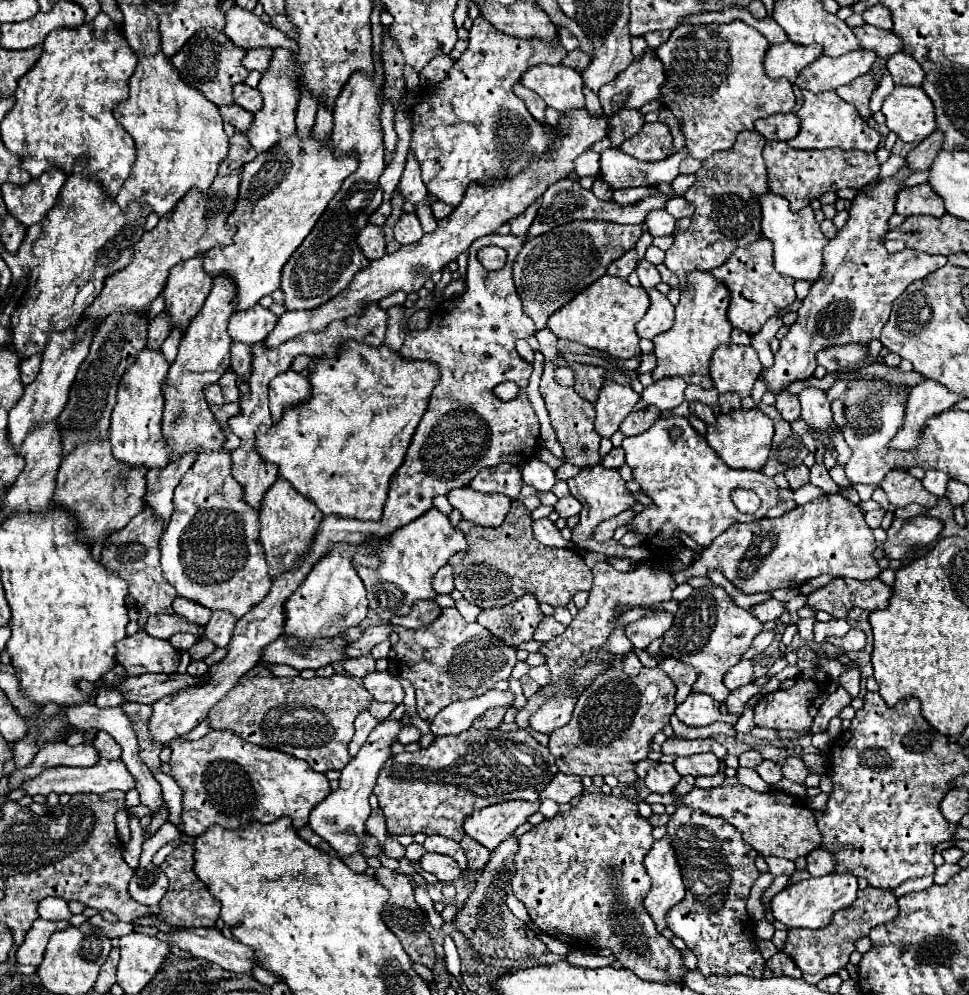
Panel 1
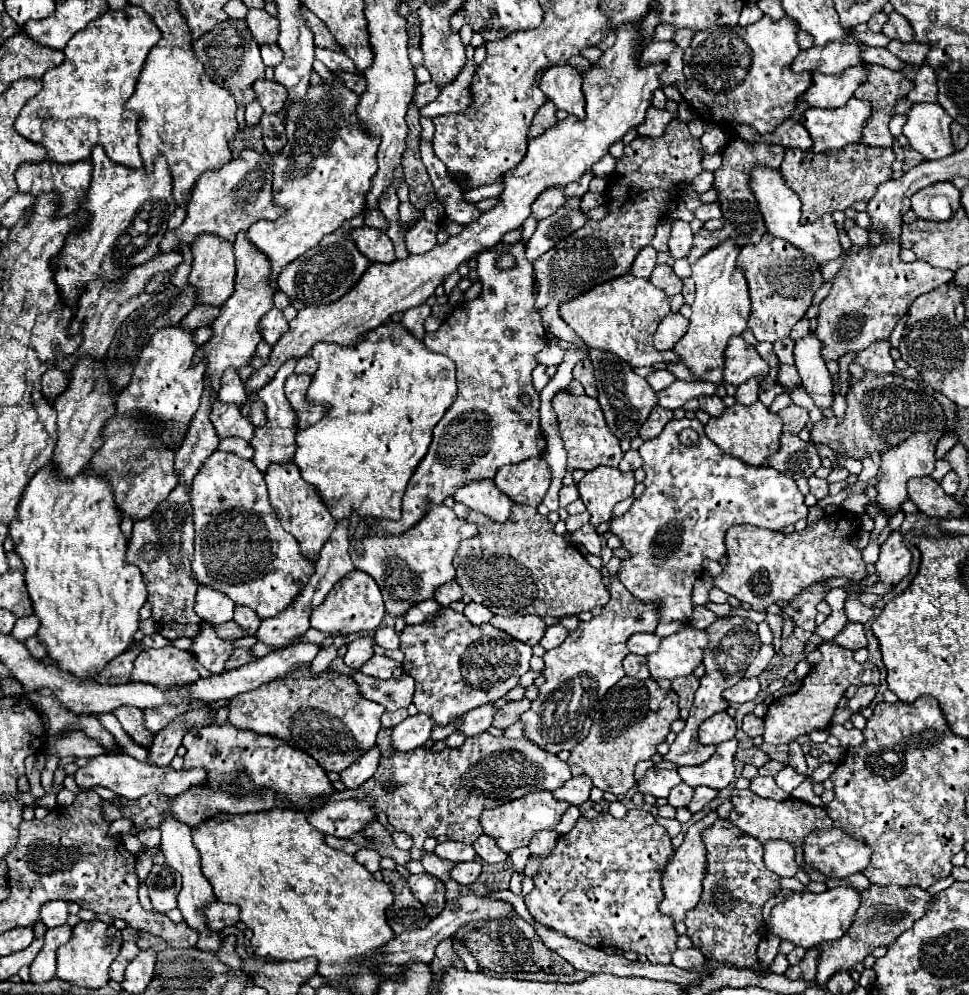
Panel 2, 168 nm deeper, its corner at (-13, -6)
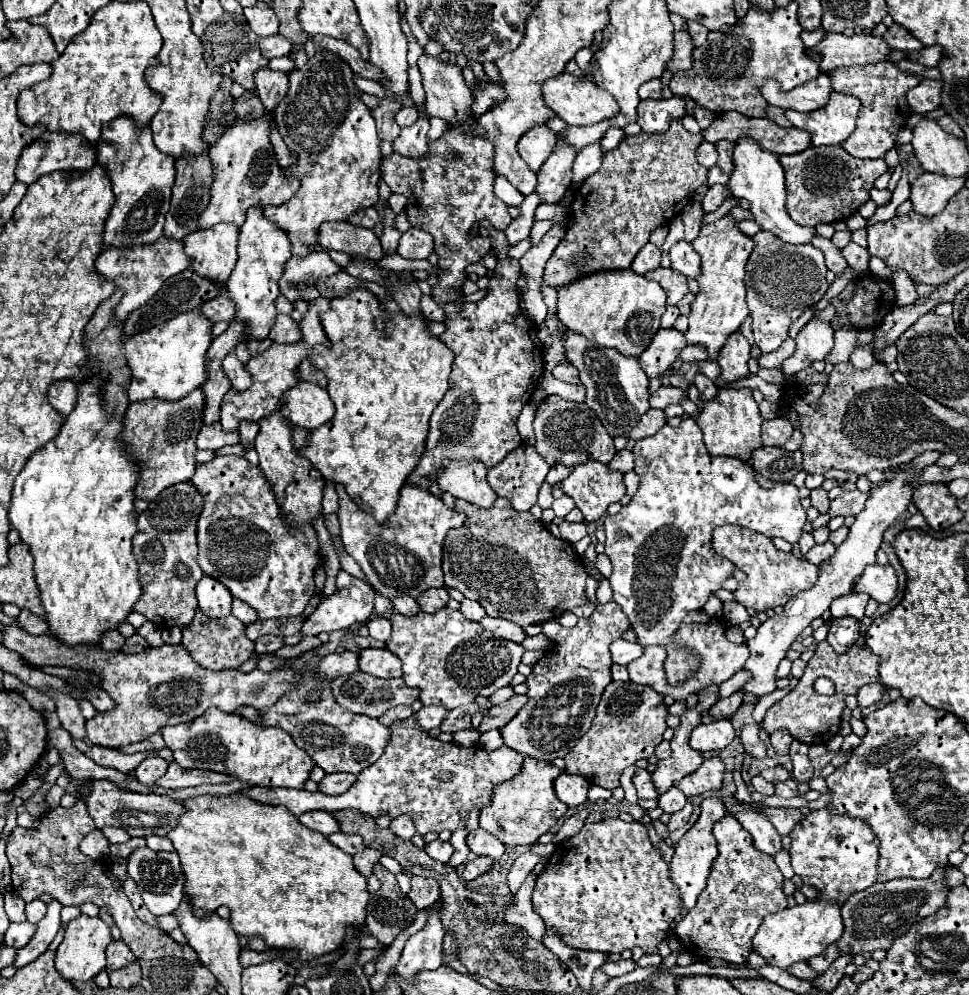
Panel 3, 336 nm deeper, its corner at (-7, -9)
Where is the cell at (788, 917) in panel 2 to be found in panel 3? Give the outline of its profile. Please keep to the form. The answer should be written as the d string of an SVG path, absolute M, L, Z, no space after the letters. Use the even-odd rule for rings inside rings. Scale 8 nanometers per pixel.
M807 901L803 905L787 907L779 913L767 915L753 937L753 951L759 953L769 965L787 971L793 963L821 955L841 935L843 935L841 907L823 901Z

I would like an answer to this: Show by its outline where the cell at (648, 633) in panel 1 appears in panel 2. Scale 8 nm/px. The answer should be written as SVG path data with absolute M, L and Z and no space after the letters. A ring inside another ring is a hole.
M641 632L641 634L633 634L629 638L629 652L631 654L641 654L641 656L649 656L651 652L655 652L661 646L661 636L657 636L655 632Z

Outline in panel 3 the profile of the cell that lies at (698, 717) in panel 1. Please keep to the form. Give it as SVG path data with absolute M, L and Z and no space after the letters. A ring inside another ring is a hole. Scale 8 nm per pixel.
M721 719L721 721L711 721L707 725L697 725L691 733L689 743L695 751L707 753L707 751L725 749L733 741L733 737L735 737L735 731L731 721Z

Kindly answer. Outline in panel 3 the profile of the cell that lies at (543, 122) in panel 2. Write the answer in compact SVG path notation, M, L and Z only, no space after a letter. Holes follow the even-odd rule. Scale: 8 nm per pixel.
M539 125L539 127L529 129L519 139L519 155L523 157L523 161L527 161L531 171L537 173L539 167L551 155L555 143L557 143L557 135L547 125Z

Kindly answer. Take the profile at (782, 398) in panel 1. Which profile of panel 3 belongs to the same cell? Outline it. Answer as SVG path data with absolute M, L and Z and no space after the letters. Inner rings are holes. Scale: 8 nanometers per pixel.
M783 417L765 421L761 425L763 445L777 445L777 447L781 447L791 437L791 433L793 433L793 425L787 419L783 419Z

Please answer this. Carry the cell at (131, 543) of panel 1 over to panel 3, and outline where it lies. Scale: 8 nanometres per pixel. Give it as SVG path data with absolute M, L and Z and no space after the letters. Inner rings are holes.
M177 483L167 487L159 497L149 501L149 509L139 515L137 533L133 537L133 553L139 563L139 581L143 593L133 611L143 613L159 629L185 627L193 621L197 599L195 585L203 577L197 563L197 519L203 509L203 495L193 483Z

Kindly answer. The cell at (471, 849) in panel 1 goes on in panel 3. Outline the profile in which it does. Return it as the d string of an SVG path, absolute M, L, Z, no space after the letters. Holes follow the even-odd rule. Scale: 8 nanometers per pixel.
M481 827L467 835L467 845L475 855L487 855L493 859L499 859L505 853L505 845L489 831L483 831Z

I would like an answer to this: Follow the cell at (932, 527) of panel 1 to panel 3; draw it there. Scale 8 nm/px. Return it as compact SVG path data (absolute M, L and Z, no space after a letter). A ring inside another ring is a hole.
M869 565L853 587L855 593L867 593L879 603L891 603L897 593L897 577L891 565Z

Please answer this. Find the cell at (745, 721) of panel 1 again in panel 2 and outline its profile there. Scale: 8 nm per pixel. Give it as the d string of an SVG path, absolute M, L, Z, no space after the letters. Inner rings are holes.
M737 738L727 740L725 744L717 746L717 752L699 766L681 766L677 768L681 780L693 788L709 786L715 790L723 790L733 782L733 756L737 750Z

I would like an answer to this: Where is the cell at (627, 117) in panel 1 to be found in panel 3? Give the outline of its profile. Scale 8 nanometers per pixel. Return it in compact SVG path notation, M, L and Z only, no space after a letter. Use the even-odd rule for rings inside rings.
M673 95L671 99L641 101L637 107L639 111L637 123L643 127L645 133L661 133L661 131L665 133L673 119L685 117L687 113L685 103L687 103L687 97L677 97L677 95Z

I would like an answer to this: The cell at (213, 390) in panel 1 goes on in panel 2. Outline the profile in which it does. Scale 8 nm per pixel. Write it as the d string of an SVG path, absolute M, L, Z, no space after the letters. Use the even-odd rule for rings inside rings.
M227 370L225 376L221 378L219 400L225 402L225 404L235 404L235 406L245 404L245 400L247 400L245 384L239 380L239 374L235 370Z

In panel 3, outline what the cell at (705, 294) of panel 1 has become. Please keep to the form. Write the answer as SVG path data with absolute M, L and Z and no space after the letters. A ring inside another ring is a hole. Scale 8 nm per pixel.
M731 215L721 217L719 221L701 225L697 239L691 243L693 249L701 255L701 275L697 277L699 293L689 313L689 329L685 339L689 345L701 343L707 347L711 361L717 359L725 339L739 329L739 325L749 315L745 303L745 263L753 251L753 239L739 231L737 221Z

